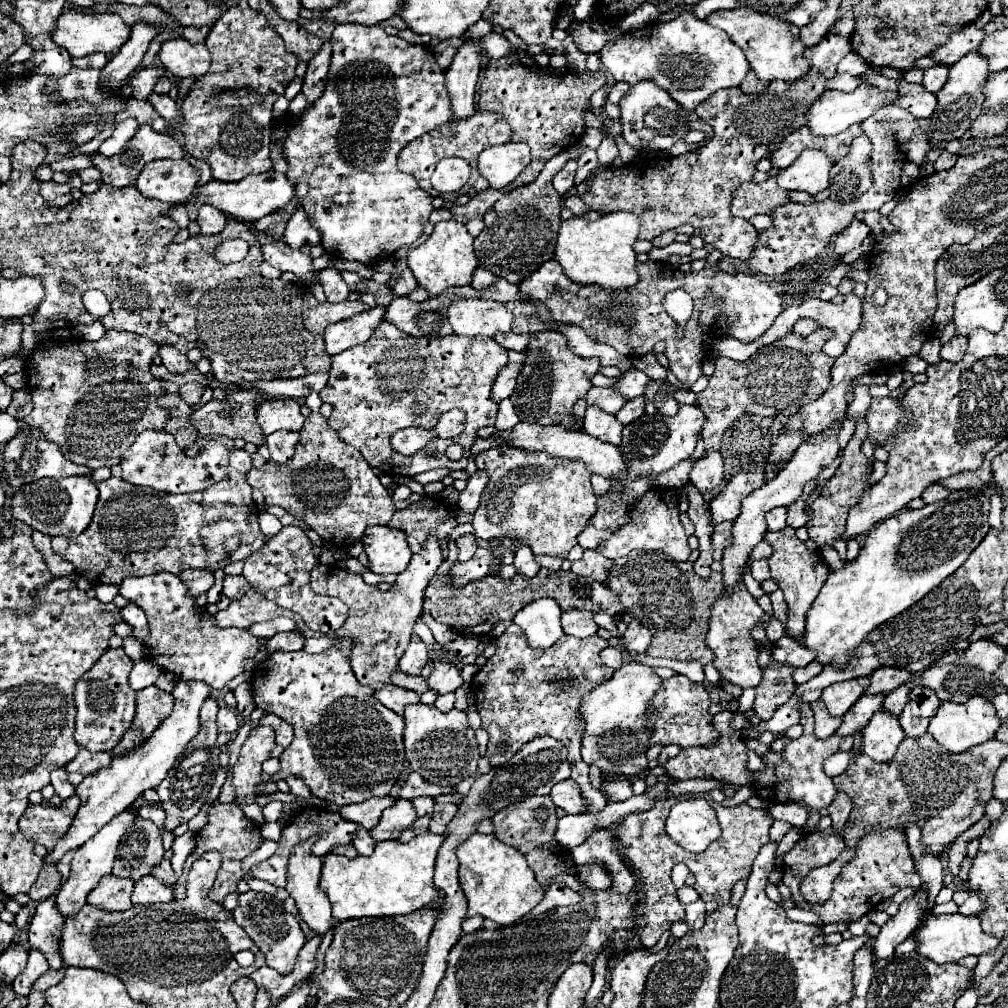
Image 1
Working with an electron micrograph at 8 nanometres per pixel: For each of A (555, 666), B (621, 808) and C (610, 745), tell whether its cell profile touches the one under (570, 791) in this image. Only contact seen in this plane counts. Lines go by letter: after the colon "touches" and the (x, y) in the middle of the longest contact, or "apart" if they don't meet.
A: touches (581, 793)
B: touches (577, 814)
C: apart

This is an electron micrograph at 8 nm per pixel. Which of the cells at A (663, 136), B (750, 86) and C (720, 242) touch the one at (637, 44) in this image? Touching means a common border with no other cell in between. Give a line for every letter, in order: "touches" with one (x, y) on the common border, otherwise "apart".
A: touches (664, 90)
B: touches (743, 78)
C: touches (713, 94)

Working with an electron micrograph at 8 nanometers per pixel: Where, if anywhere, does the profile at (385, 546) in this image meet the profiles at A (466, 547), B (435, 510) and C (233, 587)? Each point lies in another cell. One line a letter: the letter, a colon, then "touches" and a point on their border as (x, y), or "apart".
A: apart
B: touches (405, 537)
C: apart

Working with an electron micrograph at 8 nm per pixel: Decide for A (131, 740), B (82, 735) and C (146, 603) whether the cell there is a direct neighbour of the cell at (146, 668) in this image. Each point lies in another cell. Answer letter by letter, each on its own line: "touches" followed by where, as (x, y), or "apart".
A: touches (144, 687)
B: touches (128, 678)
C: touches (154, 662)

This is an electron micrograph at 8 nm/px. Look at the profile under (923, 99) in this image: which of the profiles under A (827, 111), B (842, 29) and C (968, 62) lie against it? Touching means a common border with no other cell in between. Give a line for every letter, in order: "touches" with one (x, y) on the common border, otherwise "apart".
A: touches (899, 96)
B: apart
C: touches (937, 105)

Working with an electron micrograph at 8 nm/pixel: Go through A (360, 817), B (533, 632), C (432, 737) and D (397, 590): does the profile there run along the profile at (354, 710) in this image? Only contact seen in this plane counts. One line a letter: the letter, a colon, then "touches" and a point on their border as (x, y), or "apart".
A: touches (364, 799)
B: apart
C: touches (403, 740)
D: touches (351, 666)

